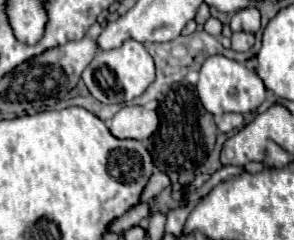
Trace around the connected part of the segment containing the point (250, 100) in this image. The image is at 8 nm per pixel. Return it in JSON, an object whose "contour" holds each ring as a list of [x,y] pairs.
{"contour":[[[212,55],[204,61],[202,69],[200,69],[200,79],[196,85],[198,97],[204,105],[204,109],[212,115],[222,115],[222,113],[250,113],[256,111],[264,99],[266,99],[266,87],[262,83],[262,79],[246,69],[242,63],[232,61],[224,55]]]}

